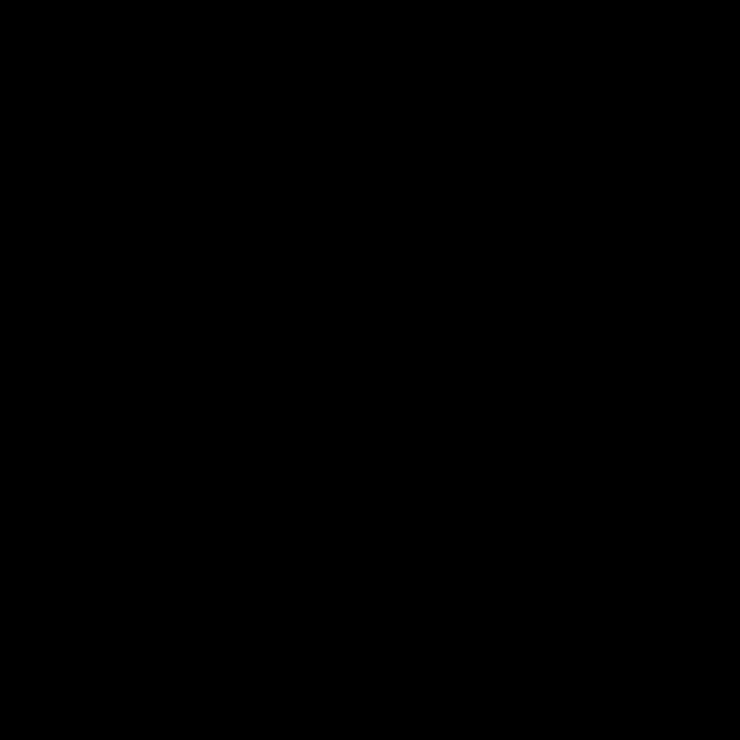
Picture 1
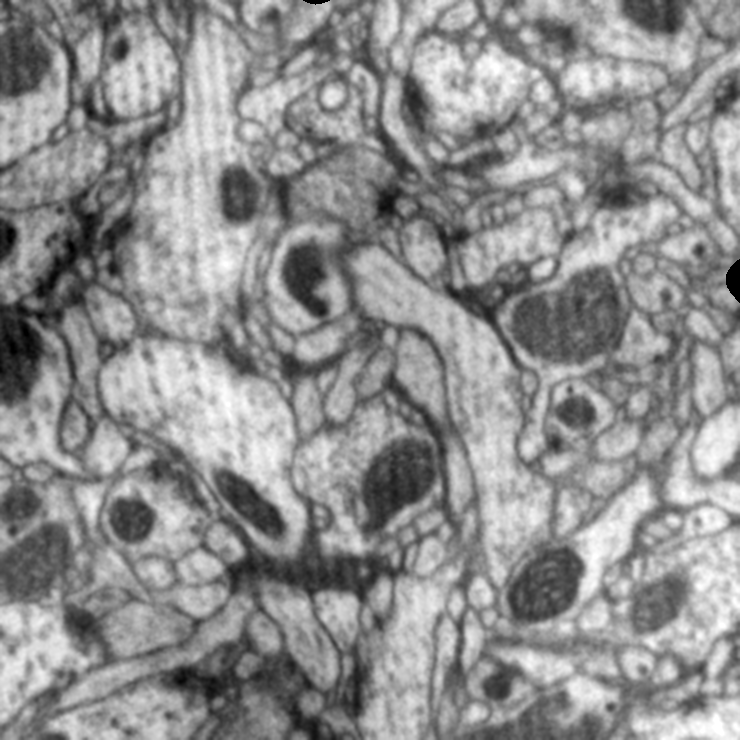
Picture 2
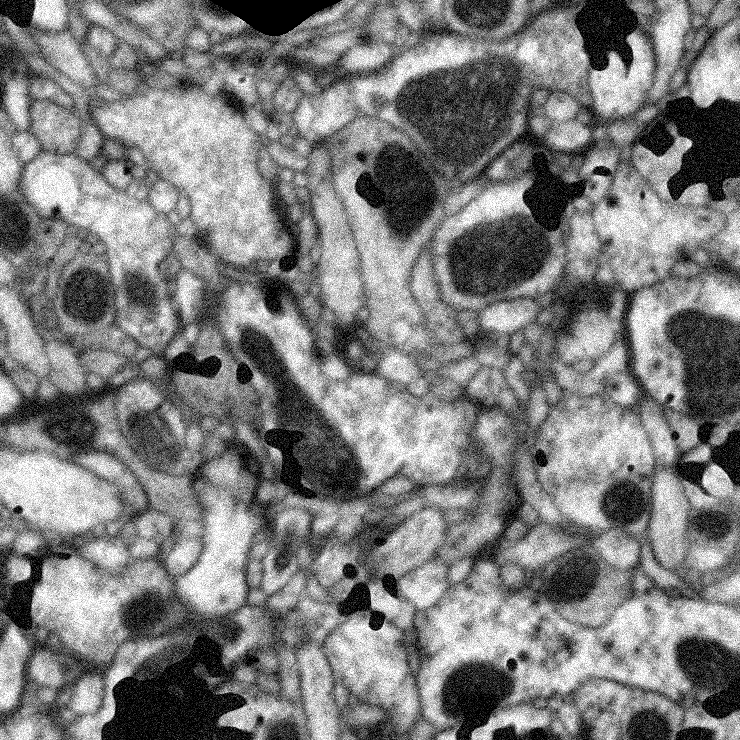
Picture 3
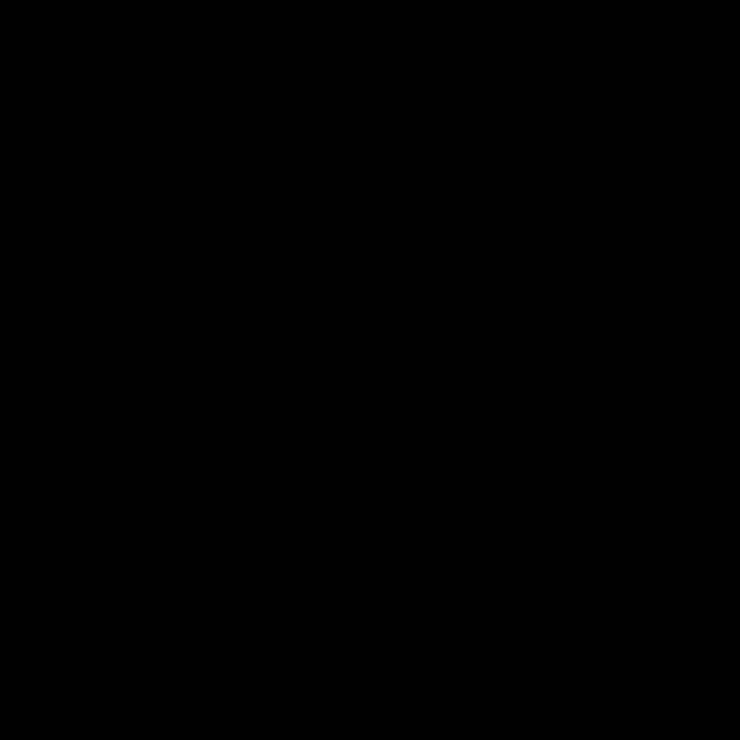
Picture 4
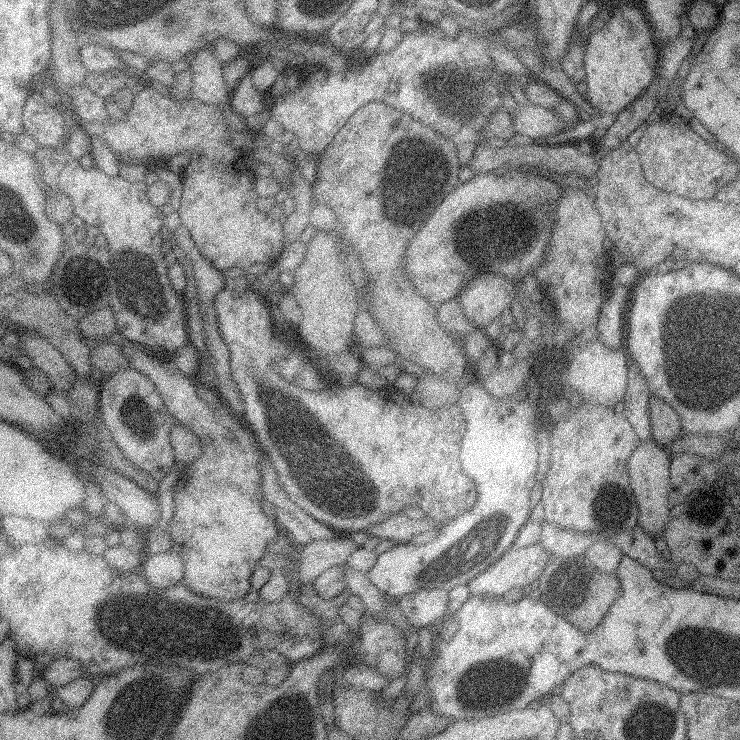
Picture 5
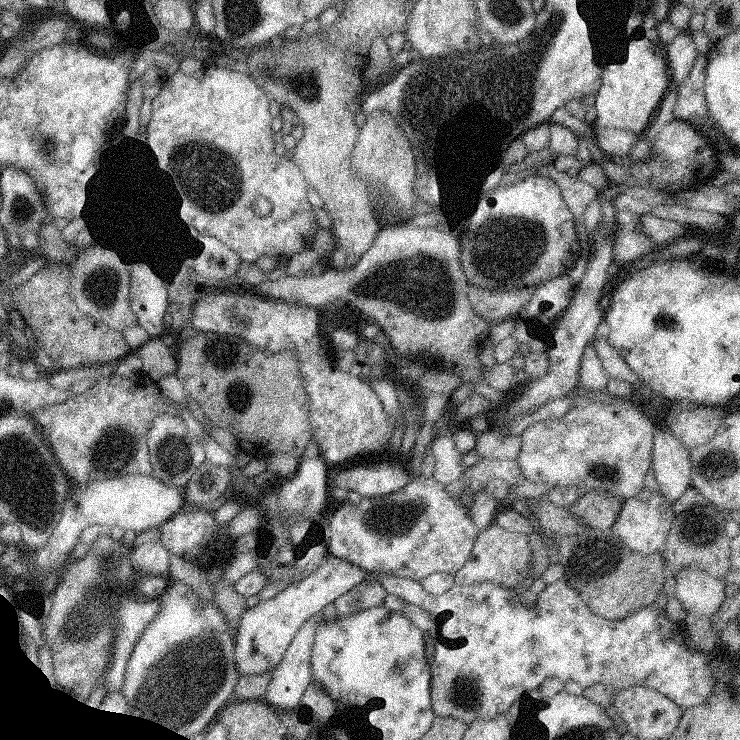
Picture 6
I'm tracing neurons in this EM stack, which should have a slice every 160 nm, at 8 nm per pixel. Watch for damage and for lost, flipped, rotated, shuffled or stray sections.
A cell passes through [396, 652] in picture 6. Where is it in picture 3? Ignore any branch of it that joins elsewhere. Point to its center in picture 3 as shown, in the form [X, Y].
[368, 654]

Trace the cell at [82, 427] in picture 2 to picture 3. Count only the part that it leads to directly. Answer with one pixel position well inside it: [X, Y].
[688, 434]

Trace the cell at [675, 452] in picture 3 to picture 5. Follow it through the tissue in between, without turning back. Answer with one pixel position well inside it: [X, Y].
[637, 403]

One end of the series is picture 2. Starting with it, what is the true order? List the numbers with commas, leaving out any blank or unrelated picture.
2, 5, 3, 6

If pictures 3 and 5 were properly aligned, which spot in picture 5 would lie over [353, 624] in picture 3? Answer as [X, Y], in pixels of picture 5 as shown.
[362, 626]

